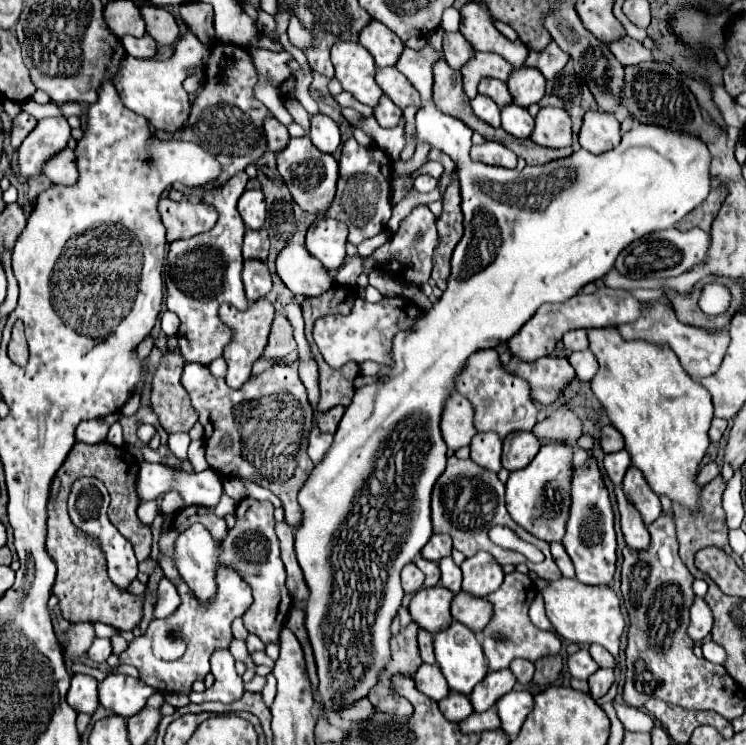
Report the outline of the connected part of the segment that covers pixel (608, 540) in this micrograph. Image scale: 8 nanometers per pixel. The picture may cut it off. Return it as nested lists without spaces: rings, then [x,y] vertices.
[[[589,456],[583,466],[573,466],[571,470],[571,508],[567,530],[563,536],[563,546],[573,560],[577,580],[591,586],[609,584],[615,574],[615,514],[609,500],[607,486],[603,482],[603,474],[597,466],[597,460]]]

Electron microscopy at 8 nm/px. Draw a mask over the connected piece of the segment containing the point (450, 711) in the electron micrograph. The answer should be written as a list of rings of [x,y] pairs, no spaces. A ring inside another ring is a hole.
[[[451,692],[447,698],[443,698],[439,702],[439,710],[443,712],[443,716],[451,722],[461,722],[463,718],[467,718],[467,714],[473,712],[473,706],[469,702],[467,696],[463,694],[455,694]]]

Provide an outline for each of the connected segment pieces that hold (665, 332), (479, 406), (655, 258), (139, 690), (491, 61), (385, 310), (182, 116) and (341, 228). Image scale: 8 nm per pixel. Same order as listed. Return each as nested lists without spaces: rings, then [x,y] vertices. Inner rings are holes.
[[[659,302],[653,306],[647,306],[643,310],[643,316],[635,324],[619,326],[619,334],[623,336],[623,340],[647,340],[657,346],[669,346],[677,354],[677,358],[681,360],[681,366],[685,368],[685,372],[693,380],[701,380],[705,376],[711,376],[719,368],[719,364],[725,356],[725,350],[729,346],[729,332],[727,330],[705,330],[705,328],[681,324],[669,306],[659,304]],[[657,310],[663,310],[663,312],[657,316],[655,314]]]
[[[477,350],[471,354],[455,378],[455,390],[473,404],[475,428],[479,432],[497,432],[505,438],[509,432],[527,432],[537,422],[537,408],[529,398],[527,382],[505,372],[495,350]]]
[[[677,228],[661,230],[661,232],[651,232],[635,242],[631,242],[615,260],[615,268],[627,276],[627,278],[669,278],[683,274],[689,270],[689,266],[703,262],[703,256],[707,256],[707,246],[709,246],[709,234],[691,228],[687,232],[679,232]]]
[[[109,674],[99,684],[99,702],[111,710],[113,714],[119,714],[123,718],[131,718],[145,706],[147,698],[153,694],[147,684],[139,682],[137,678],[125,676],[125,674]]]
[[[475,52],[473,58],[461,68],[463,76],[463,90],[469,98],[477,96],[477,84],[483,78],[497,78],[497,80],[507,80],[509,74],[513,72],[513,66],[497,56],[497,54],[485,54],[485,52]]]
[[[401,296],[385,298],[379,304],[371,304],[363,298],[359,298],[349,316],[319,318],[319,322],[315,322],[313,338],[315,338],[315,344],[319,346],[319,352],[323,354],[323,358],[327,358],[329,366],[339,368],[351,360],[357,364],[361,364],[365,360],[373,360],[383,366],[391,366],[393,364],[393,358],[391,358],[393,336],[401,330],[411,330],[421,314],[423,314],[421,308],[415,306],[415,302],[409,298],[401,298]]]
[[[187,30],[179,40],[177,40],[177,52],[169,60],[139,60],[127,56],[123,60],[123,68],[119,74],[113,78],[113,86],[119,92],[121,102],[147,118],[147,122],[155,130],[165,130],[165,132],[177,132],[183,128],[183,122],[189,118],[191,112],[191,102],[189,94],[183,90],[183,80],[187,78],[187,68],[189,66],[205,66],[207,64],[207,54],[209,48],[203,46],[197,36]]]
[[[317,218],[307,232],[305,248],[321,260],[327,270],[341,268],[345,262],[345,244],[347,244],[347,226],[345,222],[333,218]]]

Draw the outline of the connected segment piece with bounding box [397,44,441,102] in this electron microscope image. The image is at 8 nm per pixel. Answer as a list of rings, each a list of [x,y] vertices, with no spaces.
[[[425,44],[421,50],[405,48],[397,62],[397,70],[403,72],[409,78],[409,82],[419,90],[423,102],[431,102],[431,90],[433,90],[431,66],[439,58],[441,54],[433,50],[431,44]]]

